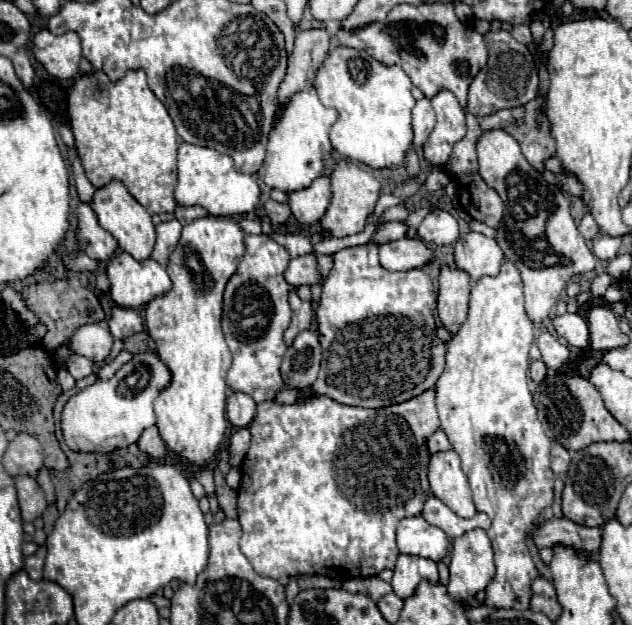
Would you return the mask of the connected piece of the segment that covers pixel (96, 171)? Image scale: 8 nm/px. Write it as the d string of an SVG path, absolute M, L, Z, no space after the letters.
M92 71L76 79L70 95L68 95L68 115L70 127L76 137L76 151L80 161L84 159L84 171L88 181L100 189L106 187L112 179L124 183L130 195L144 205L150 215L172 213L176 209L174 187L176 187L176 147L178 135L174 123L162 105L162 101L150 91L146 83L144 71L130 71L126 77L118 81L110 81L104 71Z

